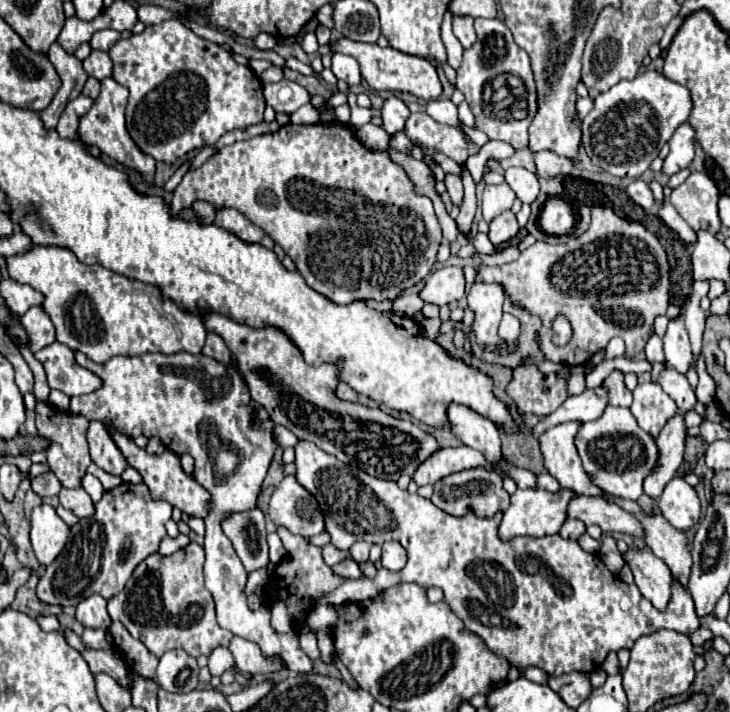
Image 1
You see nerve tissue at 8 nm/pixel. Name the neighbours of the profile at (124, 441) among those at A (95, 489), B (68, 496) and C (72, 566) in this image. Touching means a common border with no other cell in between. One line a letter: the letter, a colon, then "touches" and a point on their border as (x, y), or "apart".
A: apart
B: apart
C: touches (152, 496)

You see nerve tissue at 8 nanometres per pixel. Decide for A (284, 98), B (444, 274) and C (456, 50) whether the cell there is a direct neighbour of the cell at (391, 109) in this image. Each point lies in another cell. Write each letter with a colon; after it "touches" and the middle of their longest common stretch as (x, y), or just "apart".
A: apart
B: apart
C: apart

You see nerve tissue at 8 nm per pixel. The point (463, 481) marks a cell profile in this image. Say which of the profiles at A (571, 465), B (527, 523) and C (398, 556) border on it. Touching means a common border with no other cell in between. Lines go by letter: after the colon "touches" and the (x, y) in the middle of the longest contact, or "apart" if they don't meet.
A: apart
B: touches (508, 506)
C: apart

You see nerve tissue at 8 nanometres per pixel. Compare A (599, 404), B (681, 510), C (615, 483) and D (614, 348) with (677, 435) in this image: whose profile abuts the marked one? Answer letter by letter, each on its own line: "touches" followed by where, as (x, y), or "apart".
A: apart
B: touches (665, 485)
C: touches (654, 468)
D: apart

